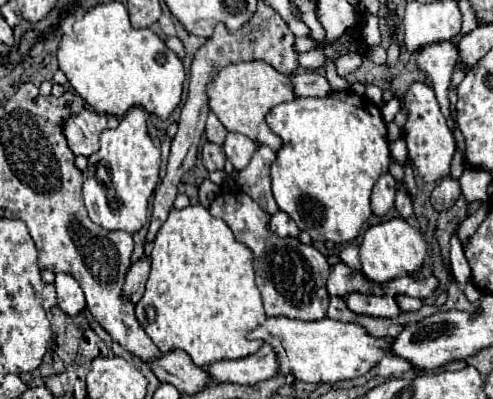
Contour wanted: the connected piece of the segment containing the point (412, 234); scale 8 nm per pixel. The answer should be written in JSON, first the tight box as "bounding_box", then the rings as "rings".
{"bounding_box":[359,218,427,284],"rings":[[[391,218],[387,222],[367,228],[367,232],[363,234],[363,242],[359,246],[363,274],[377,284],[387,284],[395,278],[415,274],[423,266],[425,254],[427,254],[427,242],[423,234],[417,228],[409,226],[403,218]]]}

